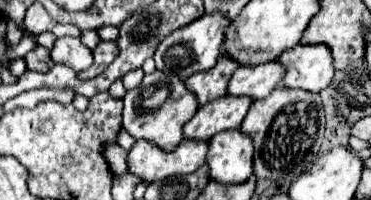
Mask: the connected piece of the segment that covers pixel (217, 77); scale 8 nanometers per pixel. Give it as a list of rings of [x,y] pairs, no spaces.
[[[221,55],[217,65],[209,71],[199,71],[195,75],[191,75],[189,79],[185,79],[185,87],[197,97],[197,103],[199,105],[205,105],[217,97],[223,97],[227,93],[227,83],[229,83],[229,77],[233,75],[233,71],[237,69],[239,65]]]

